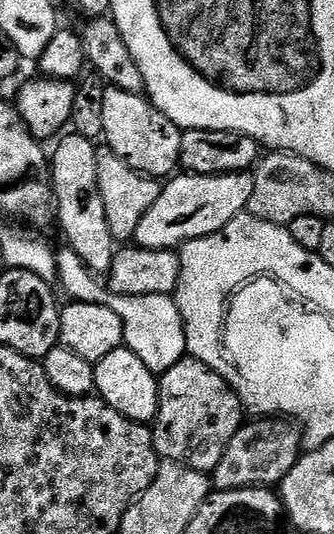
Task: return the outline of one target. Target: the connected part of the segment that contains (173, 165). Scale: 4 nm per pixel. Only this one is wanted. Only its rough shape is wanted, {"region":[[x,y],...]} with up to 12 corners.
{"region":[[106,87],[104,143],[169,178],[183,131],[144,95]]}

